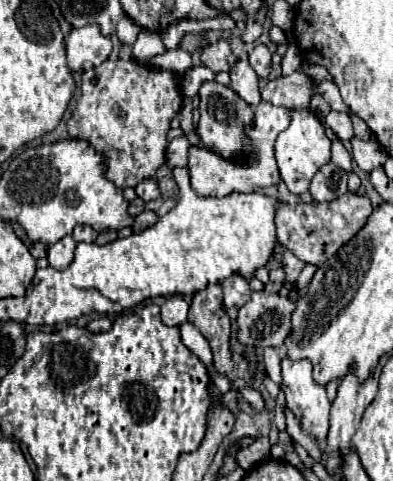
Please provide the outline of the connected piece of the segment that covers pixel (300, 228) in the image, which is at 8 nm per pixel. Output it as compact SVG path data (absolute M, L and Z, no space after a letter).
M347 192L337 200L331 202L299 202L299 204L285 204L279 206L275 212L275 226L277 226L277 242L285 248L289 248L299 260L305 264L323 264L335 252L353 238L353 234L367 222L369 214L373 212L373 206L369 198Z

